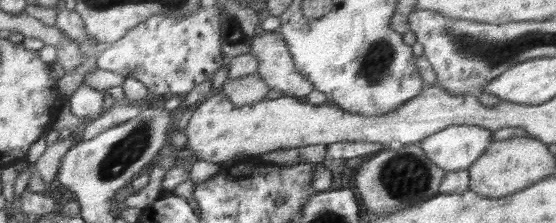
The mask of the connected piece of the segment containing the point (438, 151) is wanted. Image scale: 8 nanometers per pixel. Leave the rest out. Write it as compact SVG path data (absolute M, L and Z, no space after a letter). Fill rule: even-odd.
M452 126L422 140L427 157L446 172L468 169L495 141L490 129L480 126Z

